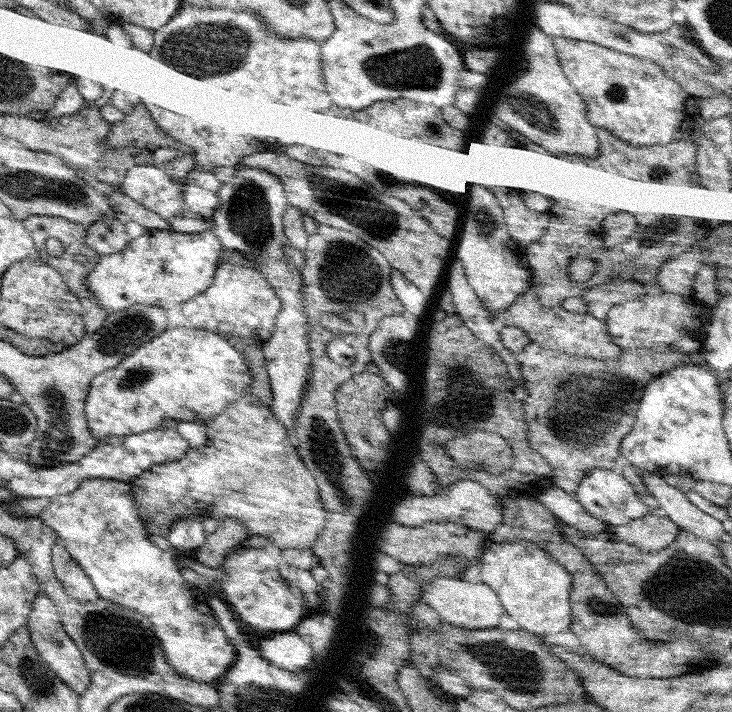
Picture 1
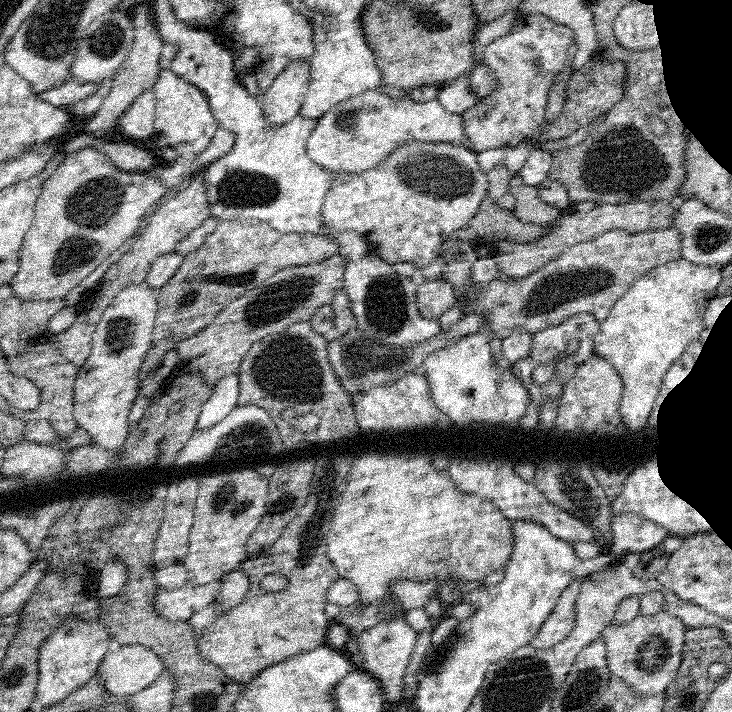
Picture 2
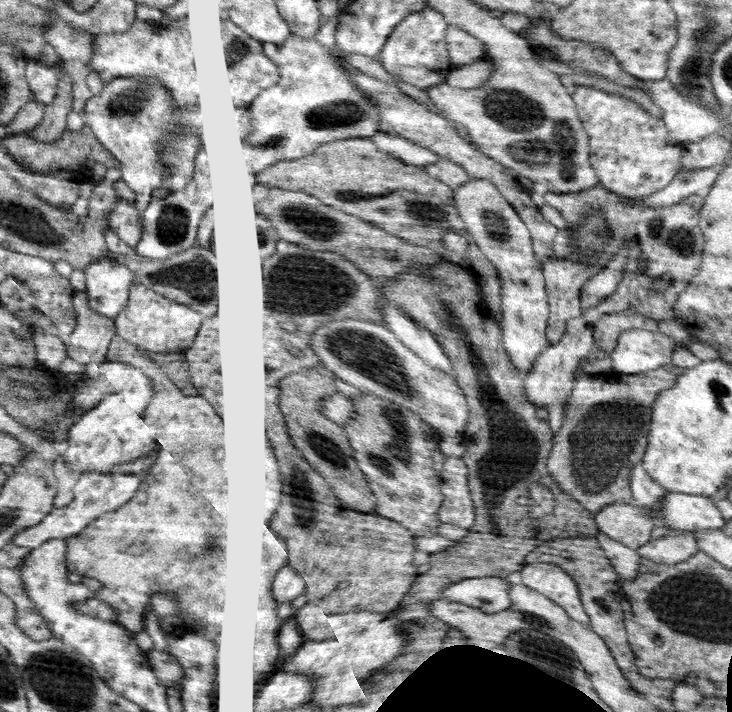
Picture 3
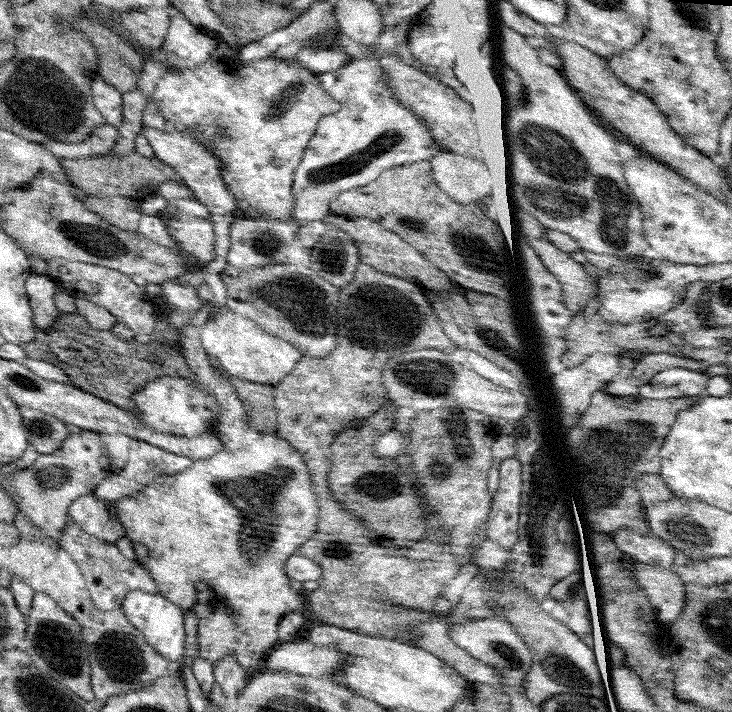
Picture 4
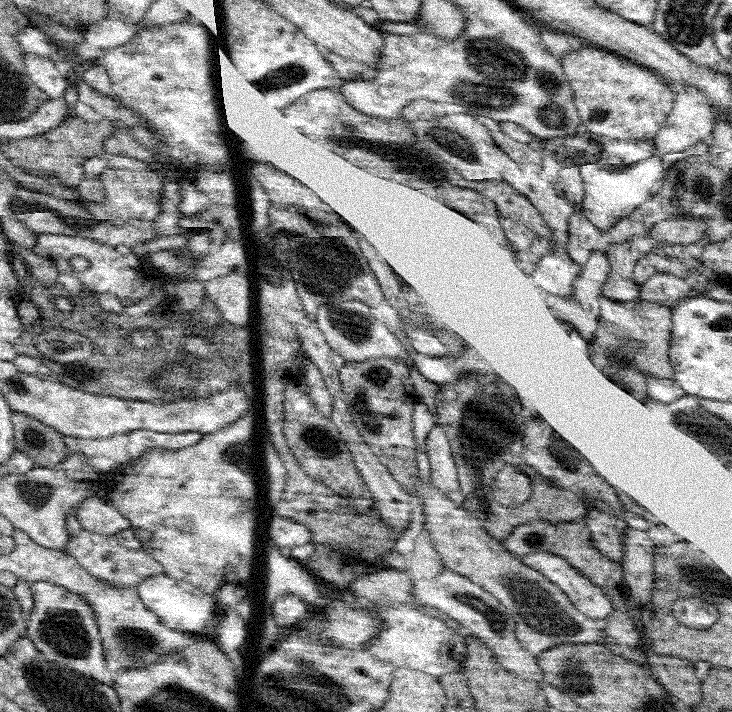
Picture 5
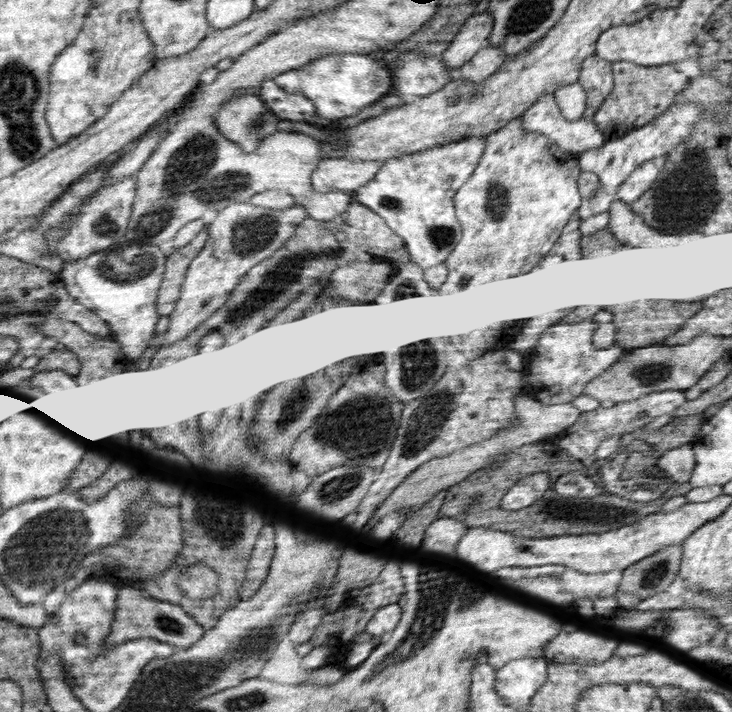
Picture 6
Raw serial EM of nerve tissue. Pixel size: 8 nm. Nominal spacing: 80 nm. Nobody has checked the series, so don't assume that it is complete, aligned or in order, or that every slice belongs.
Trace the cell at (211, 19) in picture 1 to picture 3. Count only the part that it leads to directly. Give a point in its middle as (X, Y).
(136, 120)

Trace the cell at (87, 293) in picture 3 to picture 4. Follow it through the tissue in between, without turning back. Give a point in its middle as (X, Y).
(183, 298)

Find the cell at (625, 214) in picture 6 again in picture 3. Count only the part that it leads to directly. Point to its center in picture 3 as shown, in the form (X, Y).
(31, 116)

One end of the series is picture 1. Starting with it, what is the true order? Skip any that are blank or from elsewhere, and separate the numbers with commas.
1, 2, 3, 4, 5, 6

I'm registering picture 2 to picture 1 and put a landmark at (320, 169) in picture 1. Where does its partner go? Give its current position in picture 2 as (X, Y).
(312, 262)

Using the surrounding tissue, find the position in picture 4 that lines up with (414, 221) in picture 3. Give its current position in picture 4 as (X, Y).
(465, 258)

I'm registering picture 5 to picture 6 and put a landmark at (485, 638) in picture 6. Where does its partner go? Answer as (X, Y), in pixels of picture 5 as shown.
(223, 563)

